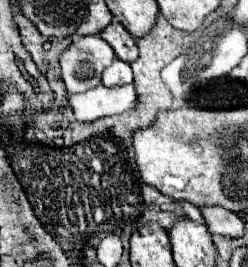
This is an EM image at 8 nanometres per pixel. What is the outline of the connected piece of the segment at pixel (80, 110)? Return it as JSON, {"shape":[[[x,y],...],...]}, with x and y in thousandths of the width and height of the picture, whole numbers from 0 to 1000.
{"shape":[[[391,318],[343,348],[310,348],[278,363],[294,423],[319,453],[383,453],[431,431],[520,423],[552,401],[552,341],[544,318],[488,326],[423,326]]]}

